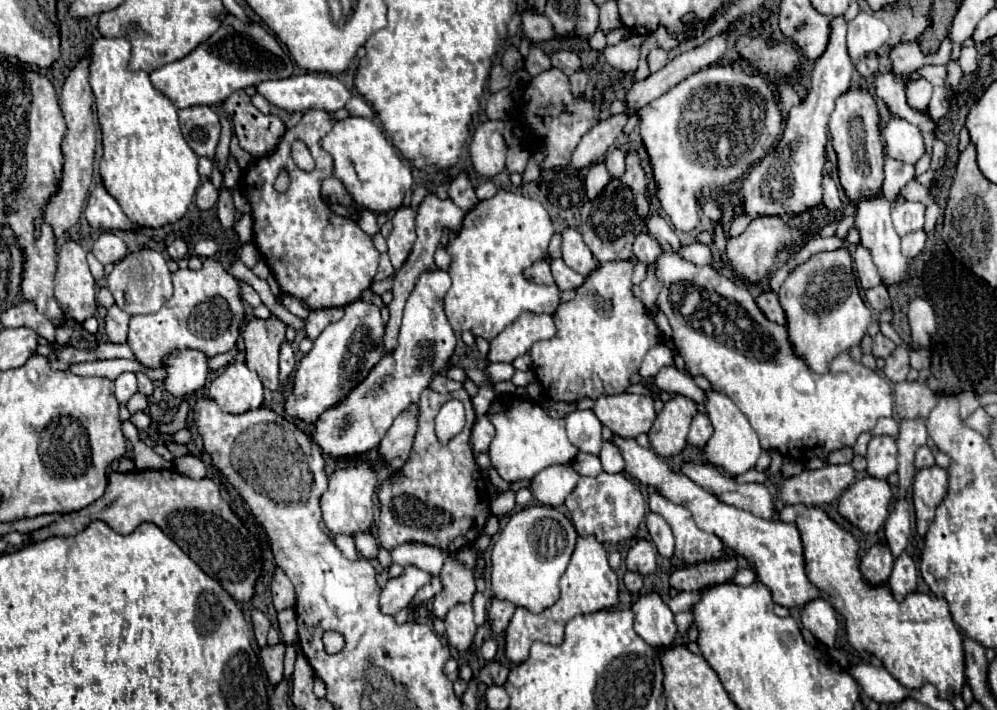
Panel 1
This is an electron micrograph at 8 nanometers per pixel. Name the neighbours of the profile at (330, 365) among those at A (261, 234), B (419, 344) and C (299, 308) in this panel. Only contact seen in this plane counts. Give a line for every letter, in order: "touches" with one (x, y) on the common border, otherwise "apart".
A: touches (351, 303)
B: touches (350, 391)
C: apart

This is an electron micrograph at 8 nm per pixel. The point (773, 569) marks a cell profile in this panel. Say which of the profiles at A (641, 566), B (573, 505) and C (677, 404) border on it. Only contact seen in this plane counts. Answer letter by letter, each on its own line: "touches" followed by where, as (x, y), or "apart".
A: apart
B: touches (633, 478)
C: touches (656, 452)

